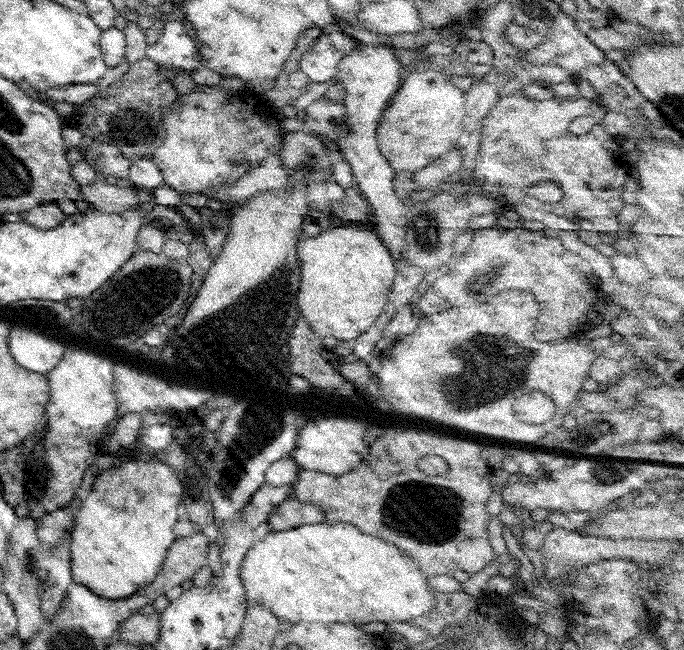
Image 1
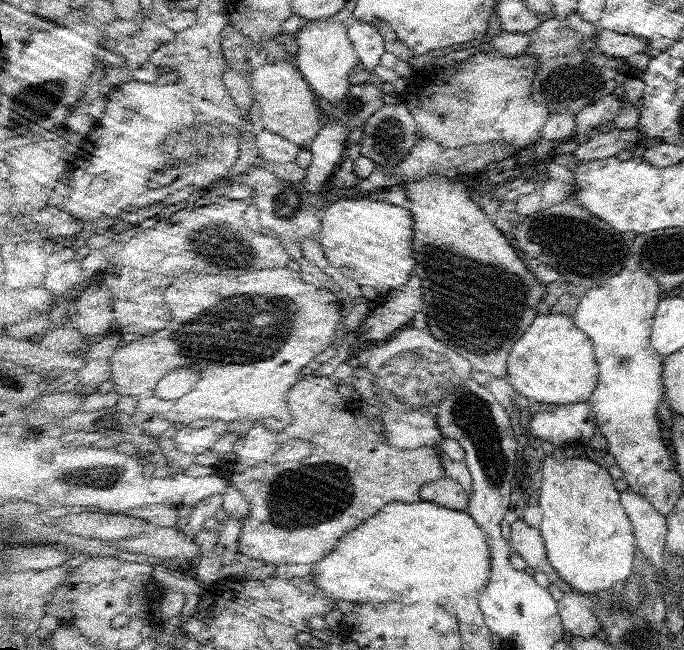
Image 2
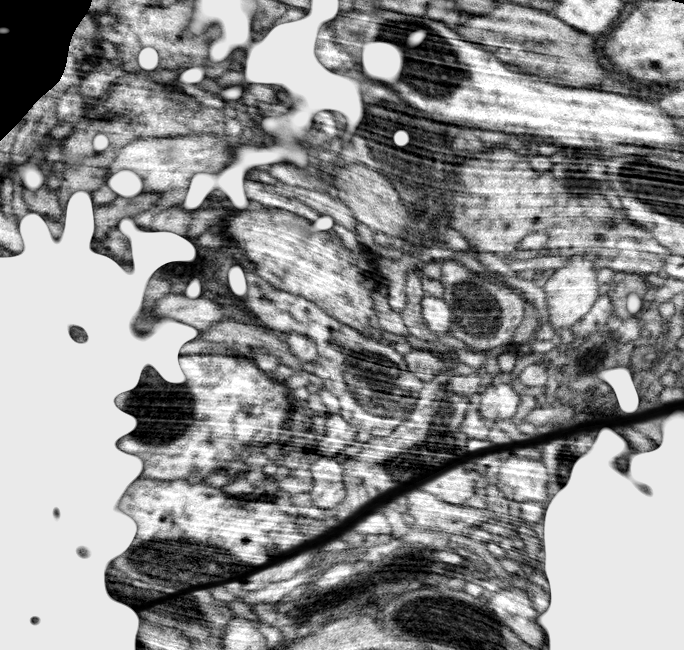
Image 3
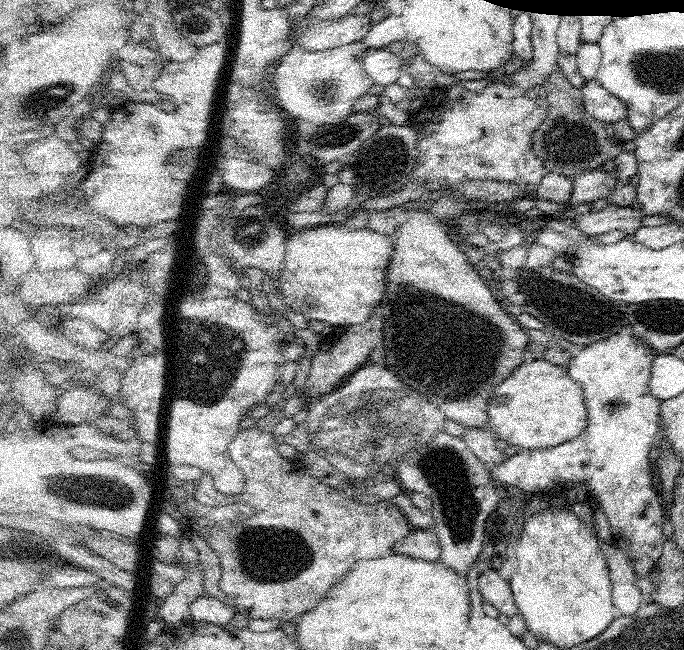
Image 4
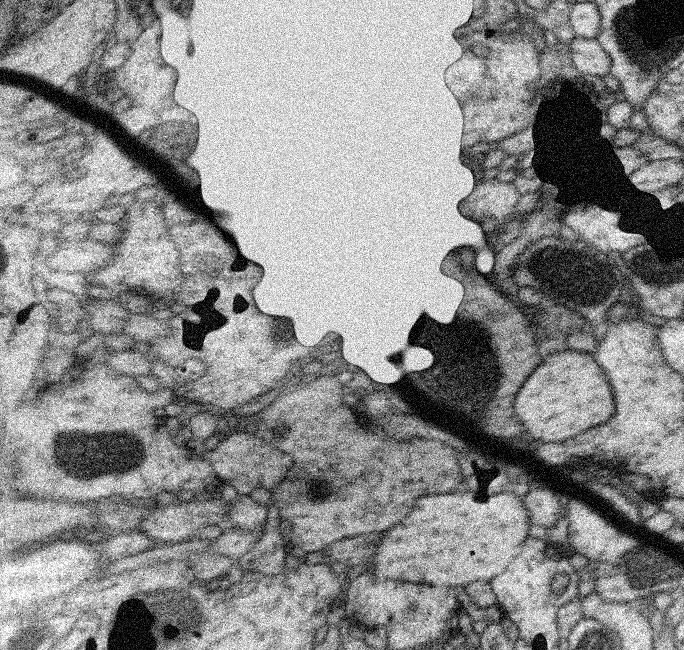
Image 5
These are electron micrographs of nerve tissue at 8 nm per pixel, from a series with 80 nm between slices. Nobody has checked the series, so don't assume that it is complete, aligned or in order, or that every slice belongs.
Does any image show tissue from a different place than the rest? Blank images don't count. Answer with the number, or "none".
3

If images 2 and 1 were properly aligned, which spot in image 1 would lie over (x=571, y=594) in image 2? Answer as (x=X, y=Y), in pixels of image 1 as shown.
(x=138, y=604)

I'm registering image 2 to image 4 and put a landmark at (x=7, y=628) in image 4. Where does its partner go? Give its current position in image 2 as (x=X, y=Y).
(x=2, y=606)

